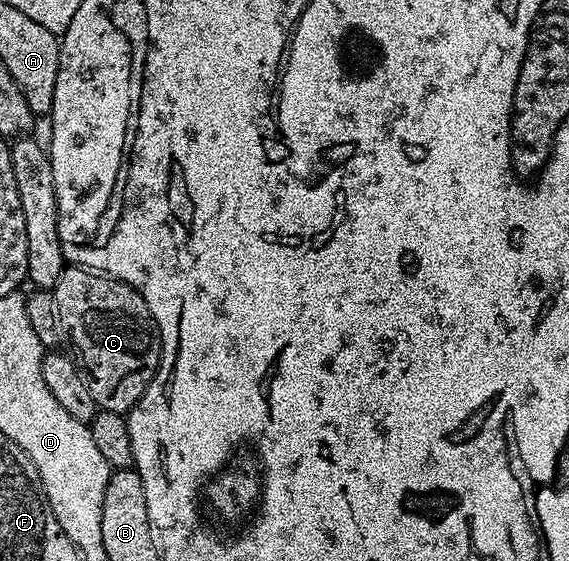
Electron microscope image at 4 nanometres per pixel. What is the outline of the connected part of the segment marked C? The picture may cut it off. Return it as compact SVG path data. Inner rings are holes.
M71 264L58 276L54 293L62 328L72 338L97 407L127 415L160 366L160 333L146 300L130 284Z

